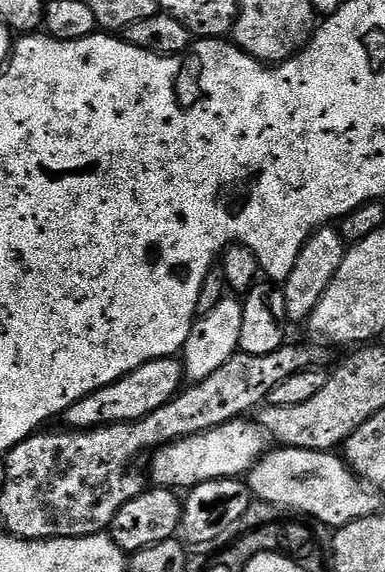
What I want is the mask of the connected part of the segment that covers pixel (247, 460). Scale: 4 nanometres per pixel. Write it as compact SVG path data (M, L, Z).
M237 418L226 422L217 428L211 428L205 432L199 432L193 436L187 436L176 440L172 444L163 444L160 448L151 453L152 465L149 466L147 475L152 475L151 483L158 488L171 488L173 490L187 490L198 486L202 482L211 480L230 480L243 477L252 471L252 468L259 462L260 457L266 451L266 433L259 423L248 421L248 418Z

